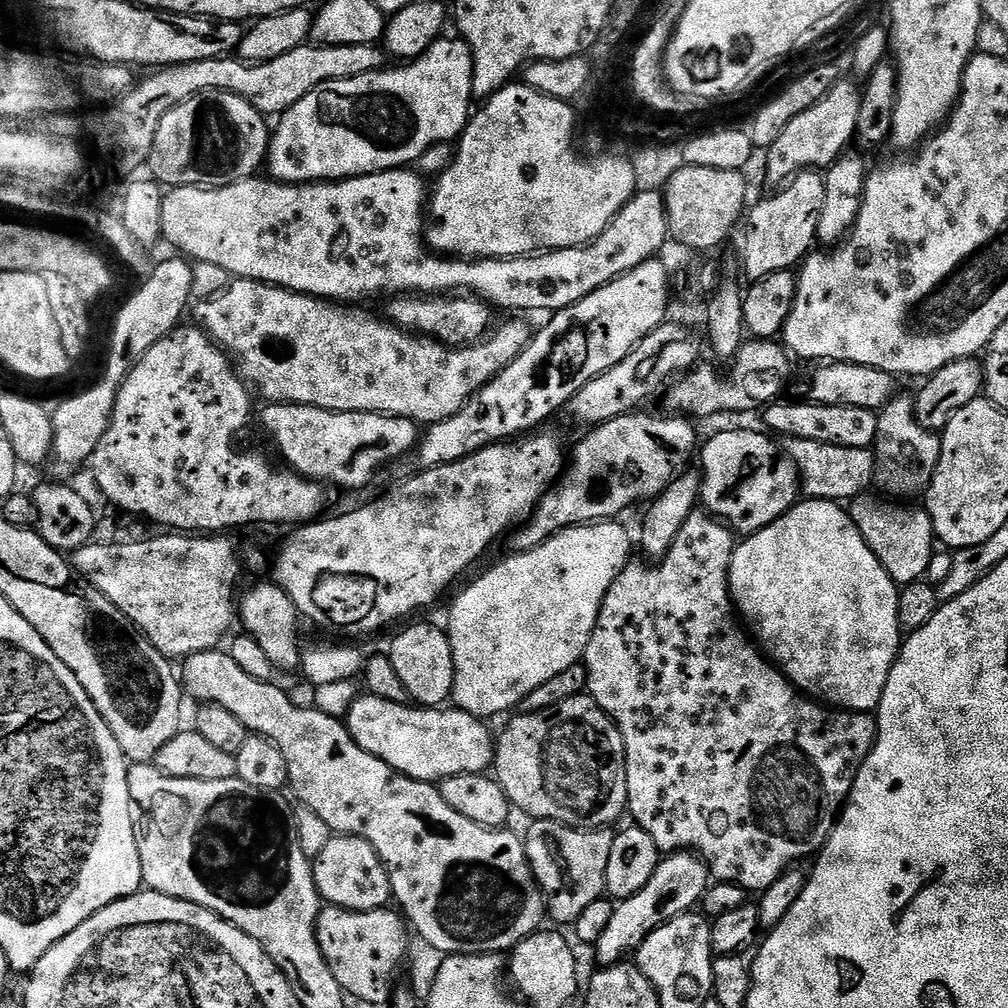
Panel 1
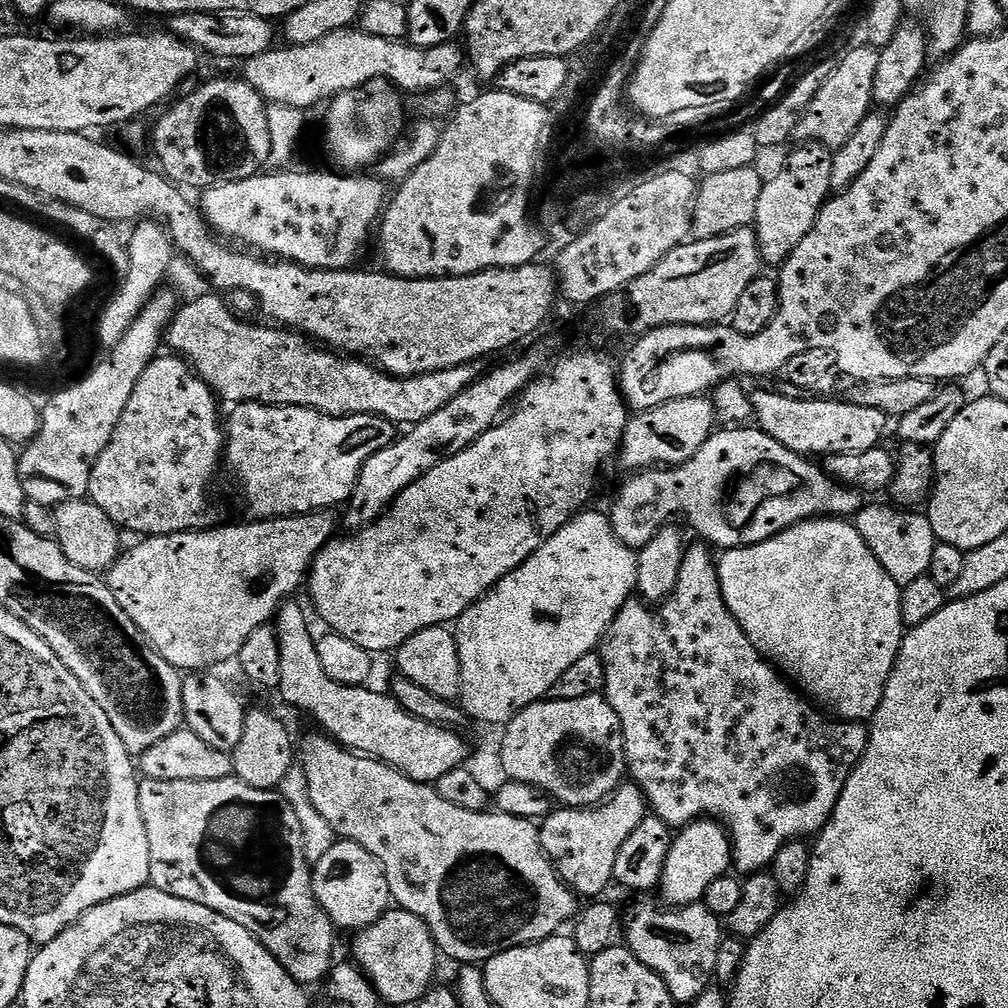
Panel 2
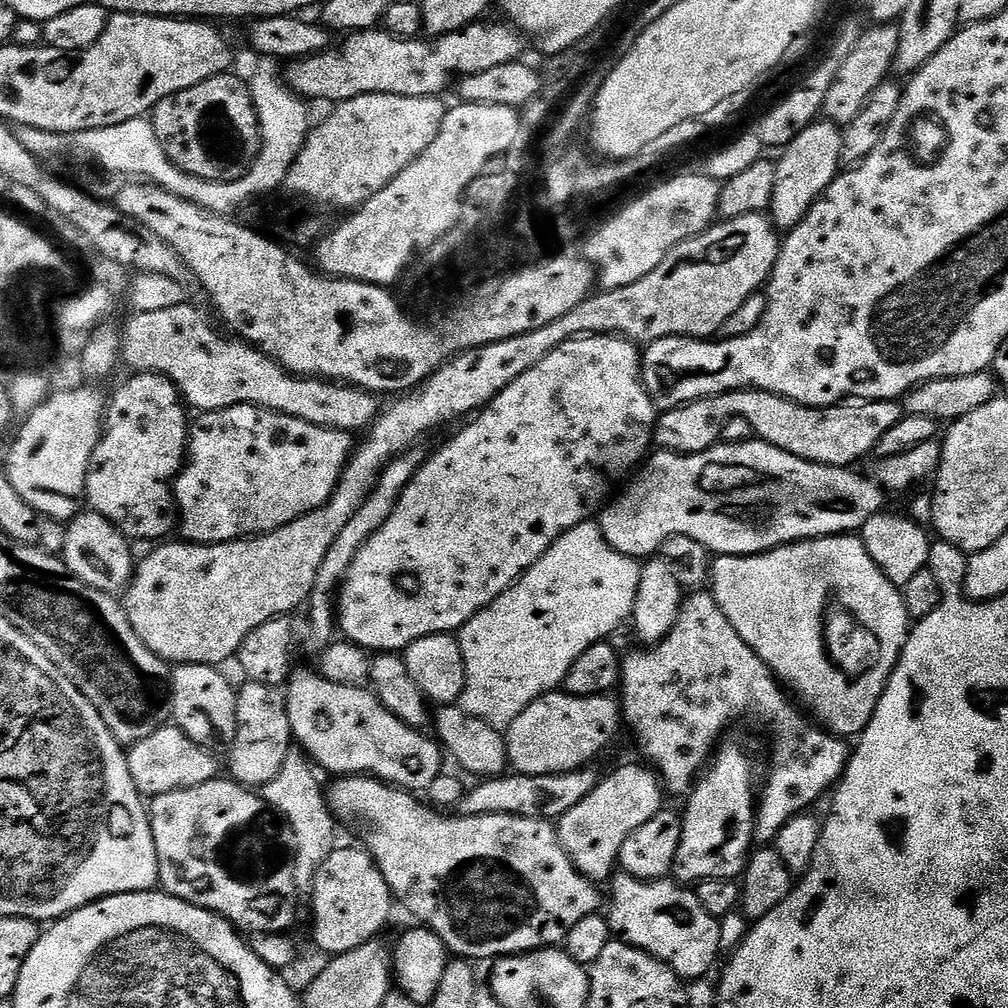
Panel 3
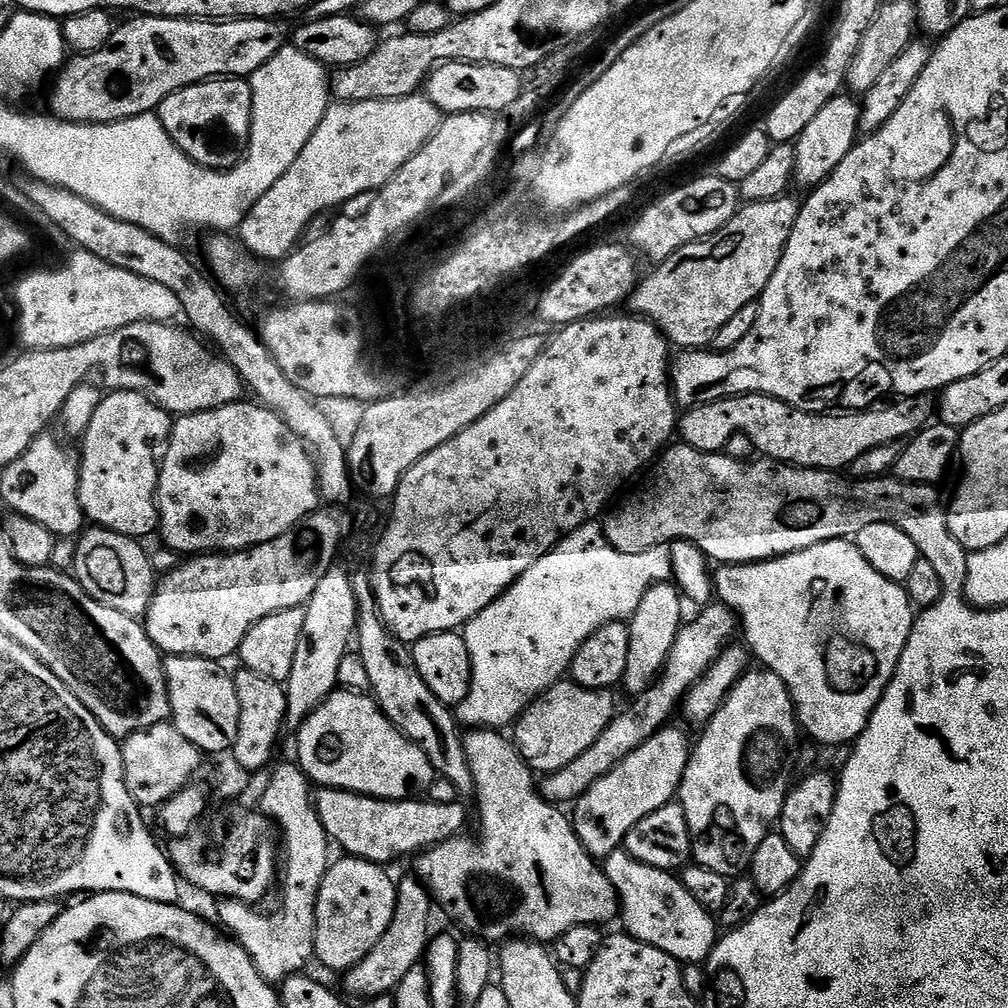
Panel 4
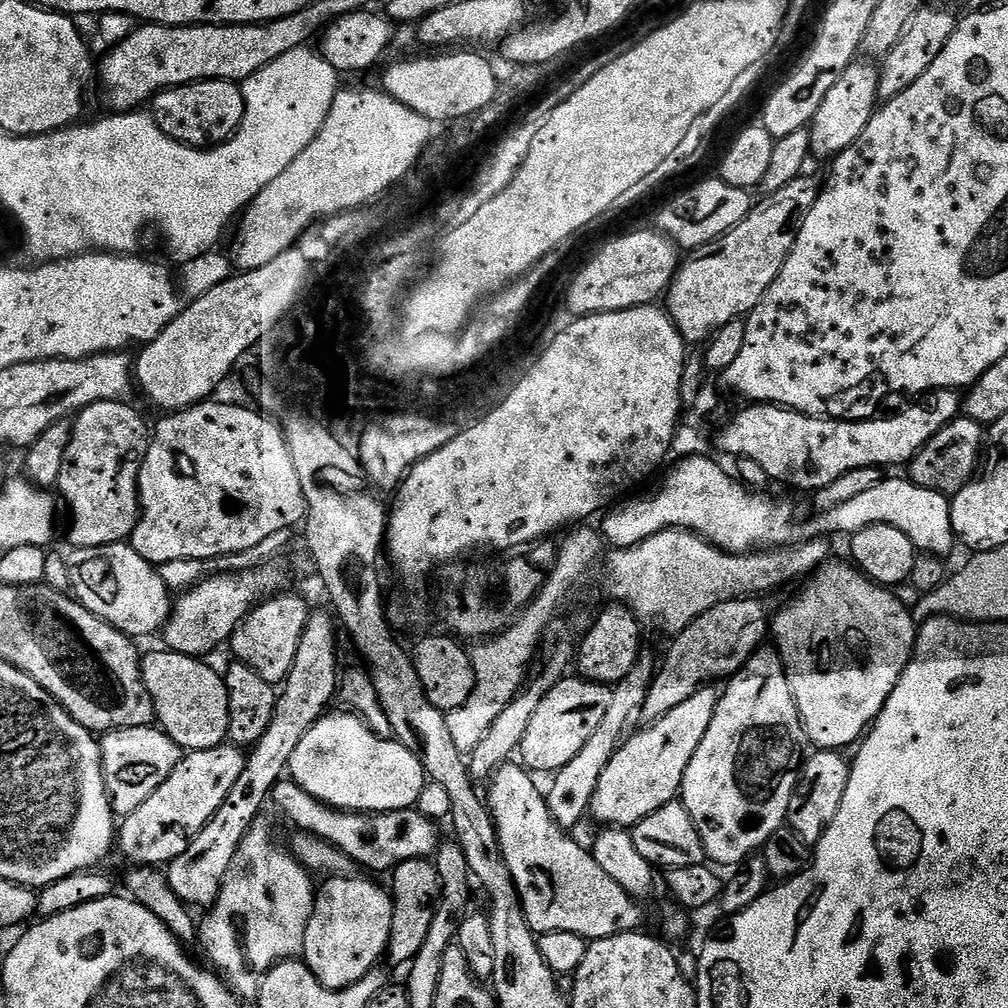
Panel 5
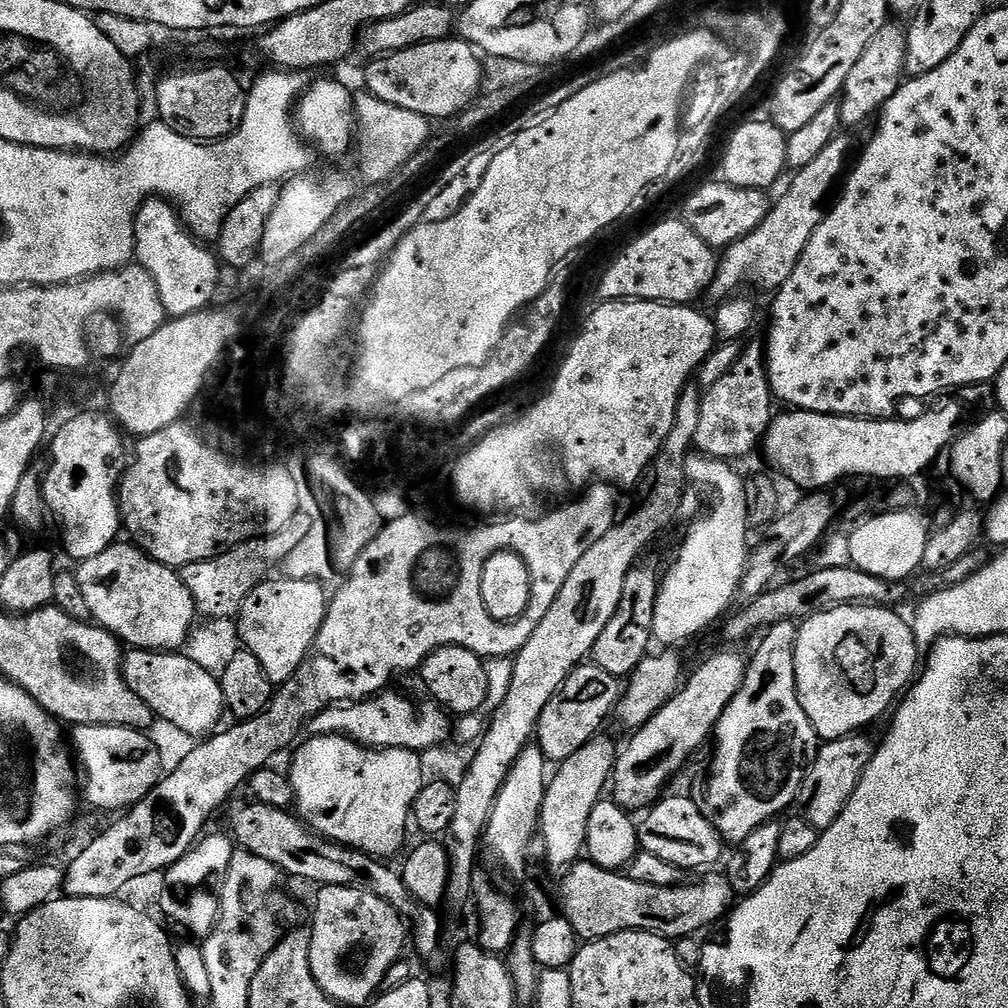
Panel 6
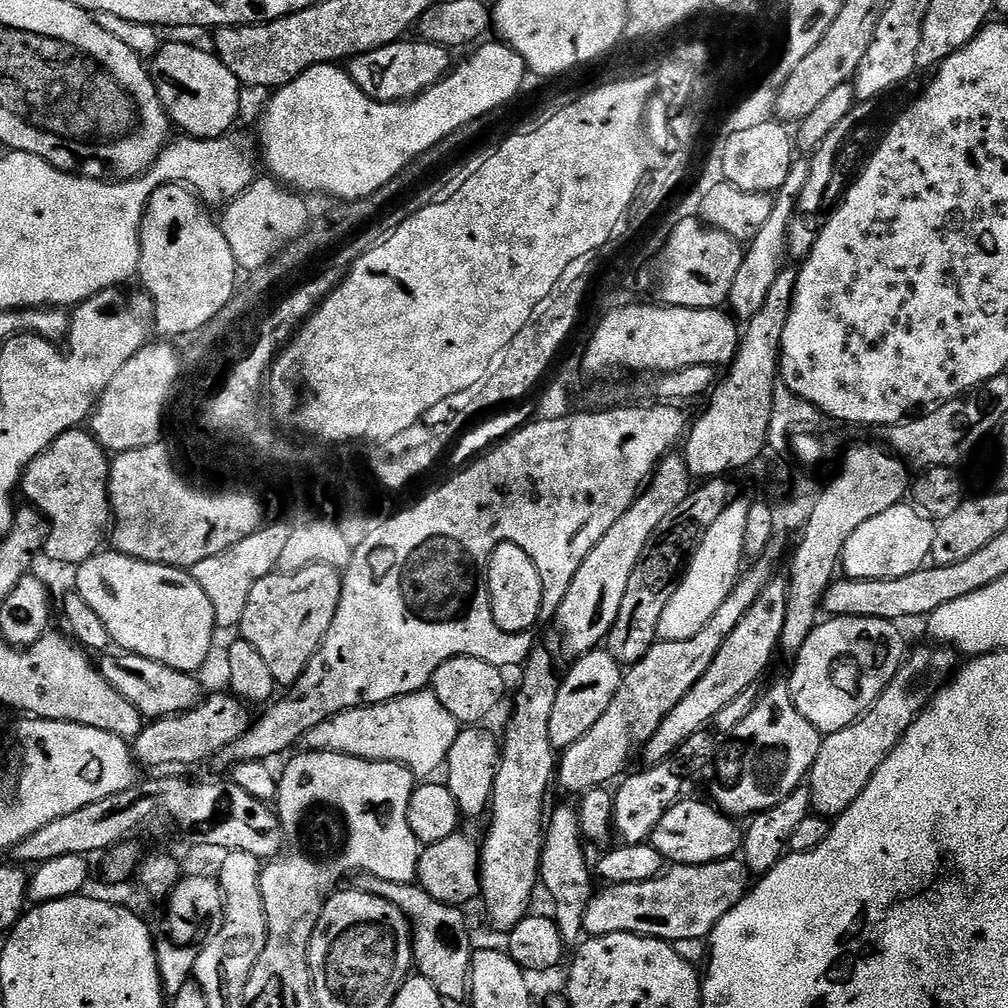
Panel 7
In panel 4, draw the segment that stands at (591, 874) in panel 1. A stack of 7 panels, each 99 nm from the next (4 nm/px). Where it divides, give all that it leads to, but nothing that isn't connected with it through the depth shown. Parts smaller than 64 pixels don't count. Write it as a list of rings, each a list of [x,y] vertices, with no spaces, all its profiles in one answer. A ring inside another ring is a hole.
[[[669,727],[660,732],[650,742],[646,742],[630,758],[623,760],[610,774],[598,778],[586,794],[575,801],[574,827],[576,836],[584,849],[594,858],[609,856],[611,852],[621,851],[624,839],[630,830],[646,814],[654,814],[662,806],[677,799],[680,783],[684,781],[684,771],[690,755],[690,740],[678,729]]]

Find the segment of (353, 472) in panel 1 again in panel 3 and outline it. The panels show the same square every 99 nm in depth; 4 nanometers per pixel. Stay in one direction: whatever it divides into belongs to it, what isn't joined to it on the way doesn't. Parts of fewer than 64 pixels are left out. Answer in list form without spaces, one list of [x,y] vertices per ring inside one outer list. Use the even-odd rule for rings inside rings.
[[[253,404],[197,415],[188,434],[184,466],[174,481],[178,532],[190,544],[225,544],[231,540],[264,536],[318,510],[340,484],[340,476],[354,451],[352,440],[349,433],[339,432],[337,428],[314,426],[281,412],[271,412],[269,408],[256,408]]]

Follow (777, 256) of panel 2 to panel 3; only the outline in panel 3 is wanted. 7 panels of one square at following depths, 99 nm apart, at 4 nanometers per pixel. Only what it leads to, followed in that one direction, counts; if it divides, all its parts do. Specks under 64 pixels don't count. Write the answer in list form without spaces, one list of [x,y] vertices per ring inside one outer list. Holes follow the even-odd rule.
[[[827,118],[817,119],[815,124],[806,126],[794,142],[779,153],[780,160],[775,161],[776,177],[774,178],[774,194],[770,219],[777,229],[790,230],[806,218],[806,214],[814,206],[818,197],[836,181],[842,165],[842,138],[844,133],[841,125],[832,123]]]

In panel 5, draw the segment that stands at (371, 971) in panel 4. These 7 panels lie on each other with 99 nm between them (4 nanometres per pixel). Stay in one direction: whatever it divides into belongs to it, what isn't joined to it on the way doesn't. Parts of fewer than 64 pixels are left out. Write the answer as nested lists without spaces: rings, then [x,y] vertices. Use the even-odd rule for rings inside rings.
[[[431,859],[402,862],[390,873],[392,888],[390,895],[394,905],[392,919],[392,937],[388,943],[387,959],[396,964],[407,965],[422,950],[422,942],[426,942],[426,934],[430,930],[432,913],[436,901],[440,899],[440,879],[435,863]]]

